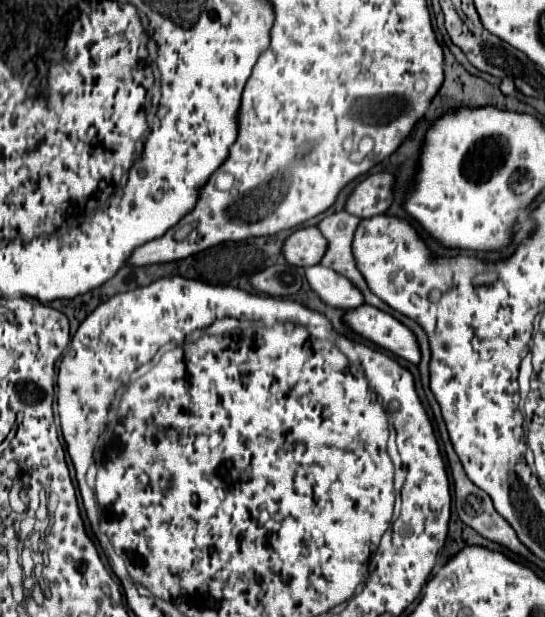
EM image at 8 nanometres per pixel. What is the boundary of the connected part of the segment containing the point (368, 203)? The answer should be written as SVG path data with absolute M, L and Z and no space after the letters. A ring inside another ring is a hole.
M374 173L356 183L352 193L346 199L344 209L352 215L374 217L384 213L392 203L392 175L388 173Z

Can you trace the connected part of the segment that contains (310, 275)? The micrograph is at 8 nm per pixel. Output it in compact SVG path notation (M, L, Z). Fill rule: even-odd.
M312 265L306 269L306 279L310 289L330 307L354 309L364 303L362 293L348 279L322 265Z

